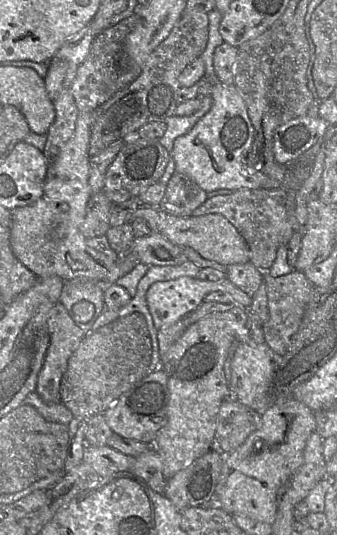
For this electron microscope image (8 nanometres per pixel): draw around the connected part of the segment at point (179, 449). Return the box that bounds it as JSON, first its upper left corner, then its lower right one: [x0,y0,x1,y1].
[152,306,247,480]

